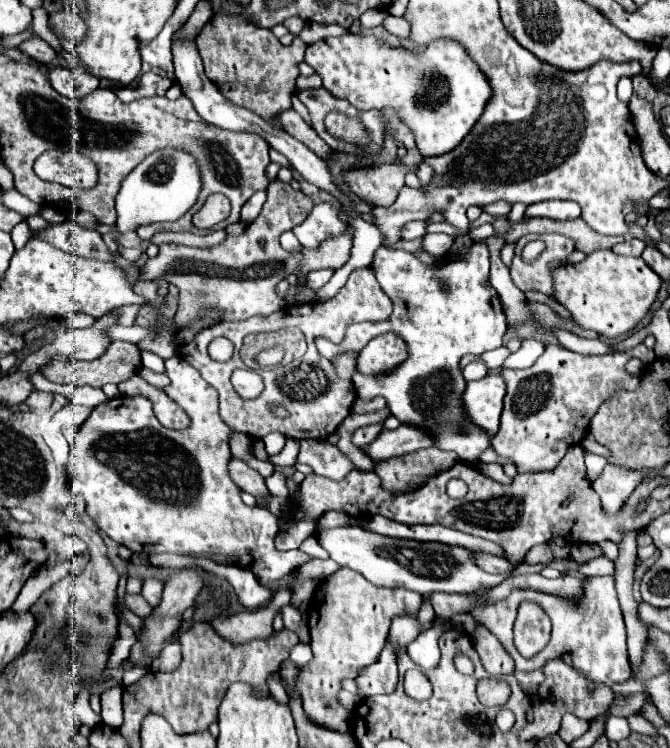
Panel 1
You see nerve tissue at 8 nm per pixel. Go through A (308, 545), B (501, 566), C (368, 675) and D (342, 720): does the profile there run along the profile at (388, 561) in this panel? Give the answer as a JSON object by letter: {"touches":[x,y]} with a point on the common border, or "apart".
{"A":{"touches":[322,546]},"B":{"touches":[479,566]},"C":"apart","D":{"touches":[379,585]}}

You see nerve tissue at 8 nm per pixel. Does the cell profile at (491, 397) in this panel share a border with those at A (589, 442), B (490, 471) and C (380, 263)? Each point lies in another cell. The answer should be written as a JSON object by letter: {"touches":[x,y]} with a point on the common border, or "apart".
{"A":"apart","B":"apart","C":{"touches":[462,407]}}

